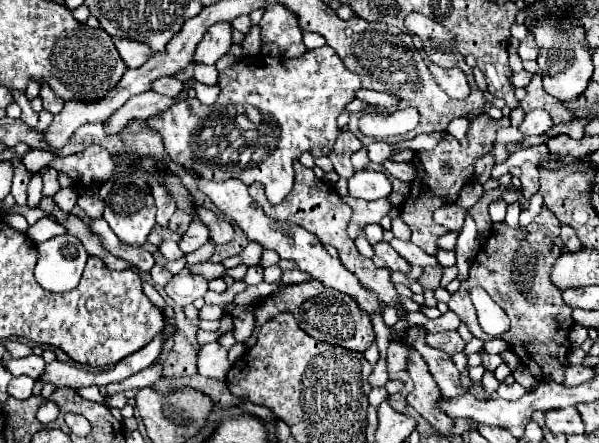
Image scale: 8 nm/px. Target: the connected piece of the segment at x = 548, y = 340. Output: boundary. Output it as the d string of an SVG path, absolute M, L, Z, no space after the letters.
M505 221L495 223L485 247L477 253L473 267L469 269L469 277L461 283L459 291L451 295L449 309L459 315L461 321L467 323L473 337L485 337L479 331L477 311L469 299L469 289L481 285L491 299L509 315L511 329L509 329L509 343L511 349L521 357L523 365L529 367L537 381L555 381L563 383L565 367L569 365L569 329L573 325L571 313L561 313L565 303L561 297L561 289L551 281L551 269L561 249L551 241L549 235L525 233L511 229Z

